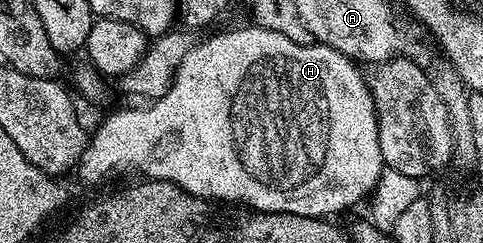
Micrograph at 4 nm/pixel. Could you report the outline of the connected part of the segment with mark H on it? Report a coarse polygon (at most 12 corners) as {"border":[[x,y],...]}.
{"border":[[200,38],[77,164],[335,217],[385,170],[356,60]]}

